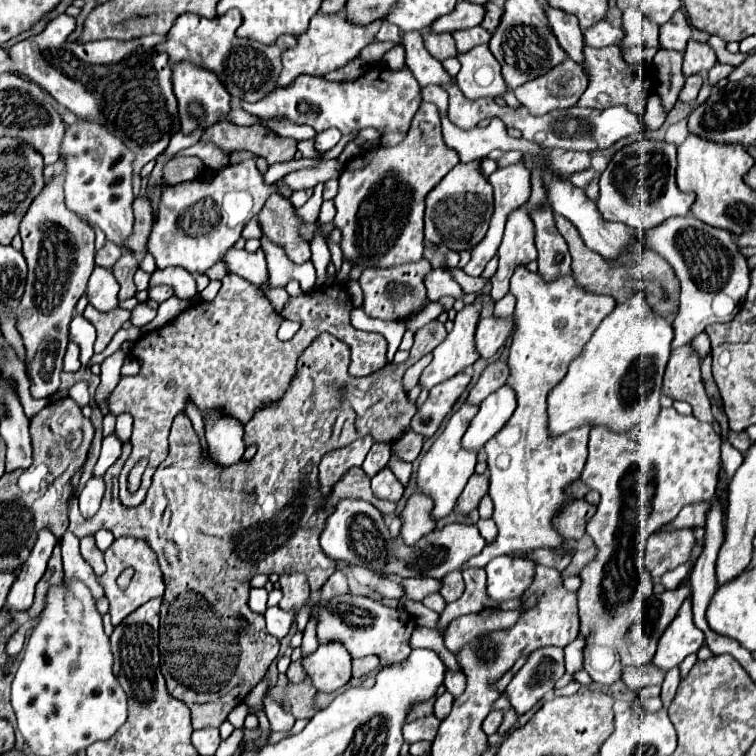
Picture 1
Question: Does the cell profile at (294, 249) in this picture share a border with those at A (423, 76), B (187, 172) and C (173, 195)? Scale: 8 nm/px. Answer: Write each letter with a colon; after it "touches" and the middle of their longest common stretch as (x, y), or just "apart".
A: apart
B: apart
C: touches (265, 201)

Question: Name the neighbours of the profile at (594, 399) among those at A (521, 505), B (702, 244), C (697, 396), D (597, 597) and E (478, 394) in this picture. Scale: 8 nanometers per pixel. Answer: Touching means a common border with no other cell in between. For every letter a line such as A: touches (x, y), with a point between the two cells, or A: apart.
A: touches (547, 411)
B: touches (673, 336)
C: touches (664, 372)
D: touches (612, 430)
E: apart

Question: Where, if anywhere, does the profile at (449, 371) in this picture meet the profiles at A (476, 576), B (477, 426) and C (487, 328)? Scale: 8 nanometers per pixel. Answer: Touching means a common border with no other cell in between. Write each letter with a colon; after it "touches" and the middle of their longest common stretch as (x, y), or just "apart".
A: apart
B: apart
C: touches (474, 338)

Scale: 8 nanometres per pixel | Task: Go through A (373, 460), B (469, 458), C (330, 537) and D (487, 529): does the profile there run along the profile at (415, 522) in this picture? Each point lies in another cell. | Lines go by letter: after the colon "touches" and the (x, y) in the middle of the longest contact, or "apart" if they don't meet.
A: apart
B: touches (431, 500)
C: touches (417, 541)
D: apart

